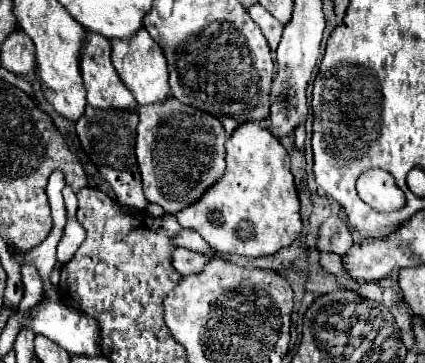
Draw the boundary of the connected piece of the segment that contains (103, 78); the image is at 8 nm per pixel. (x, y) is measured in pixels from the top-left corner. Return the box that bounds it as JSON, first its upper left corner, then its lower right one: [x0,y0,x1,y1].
[81,32,137,110]

